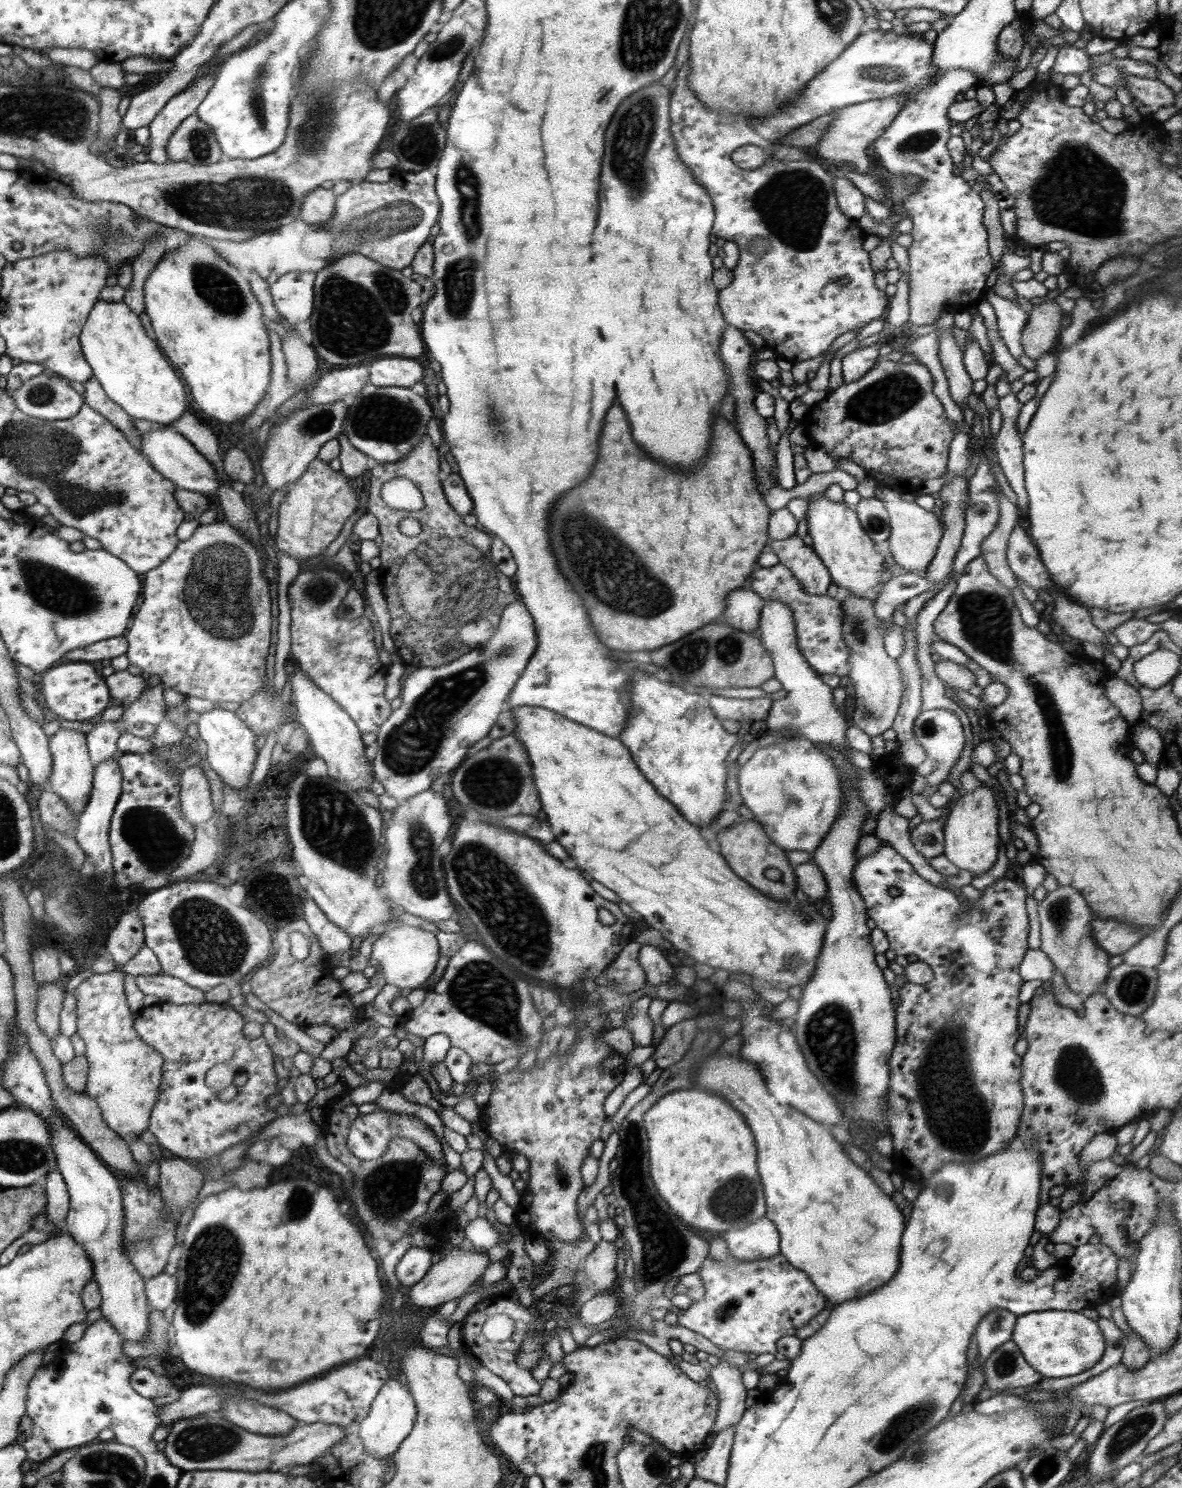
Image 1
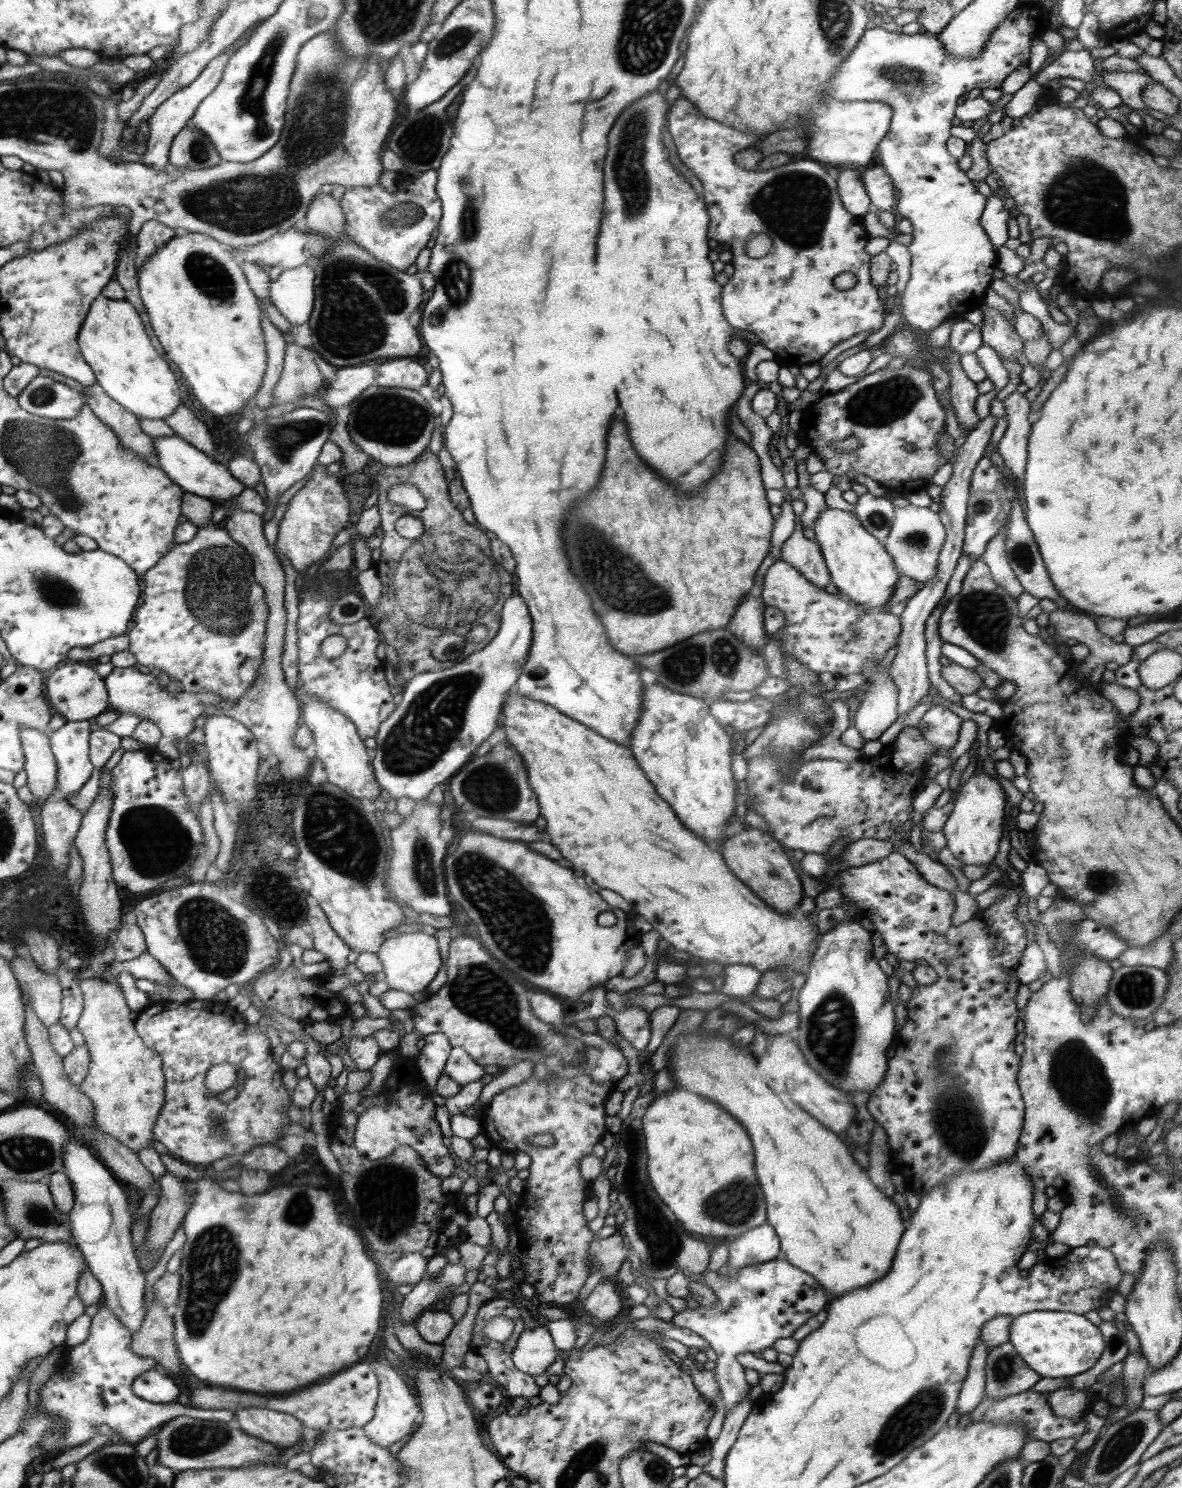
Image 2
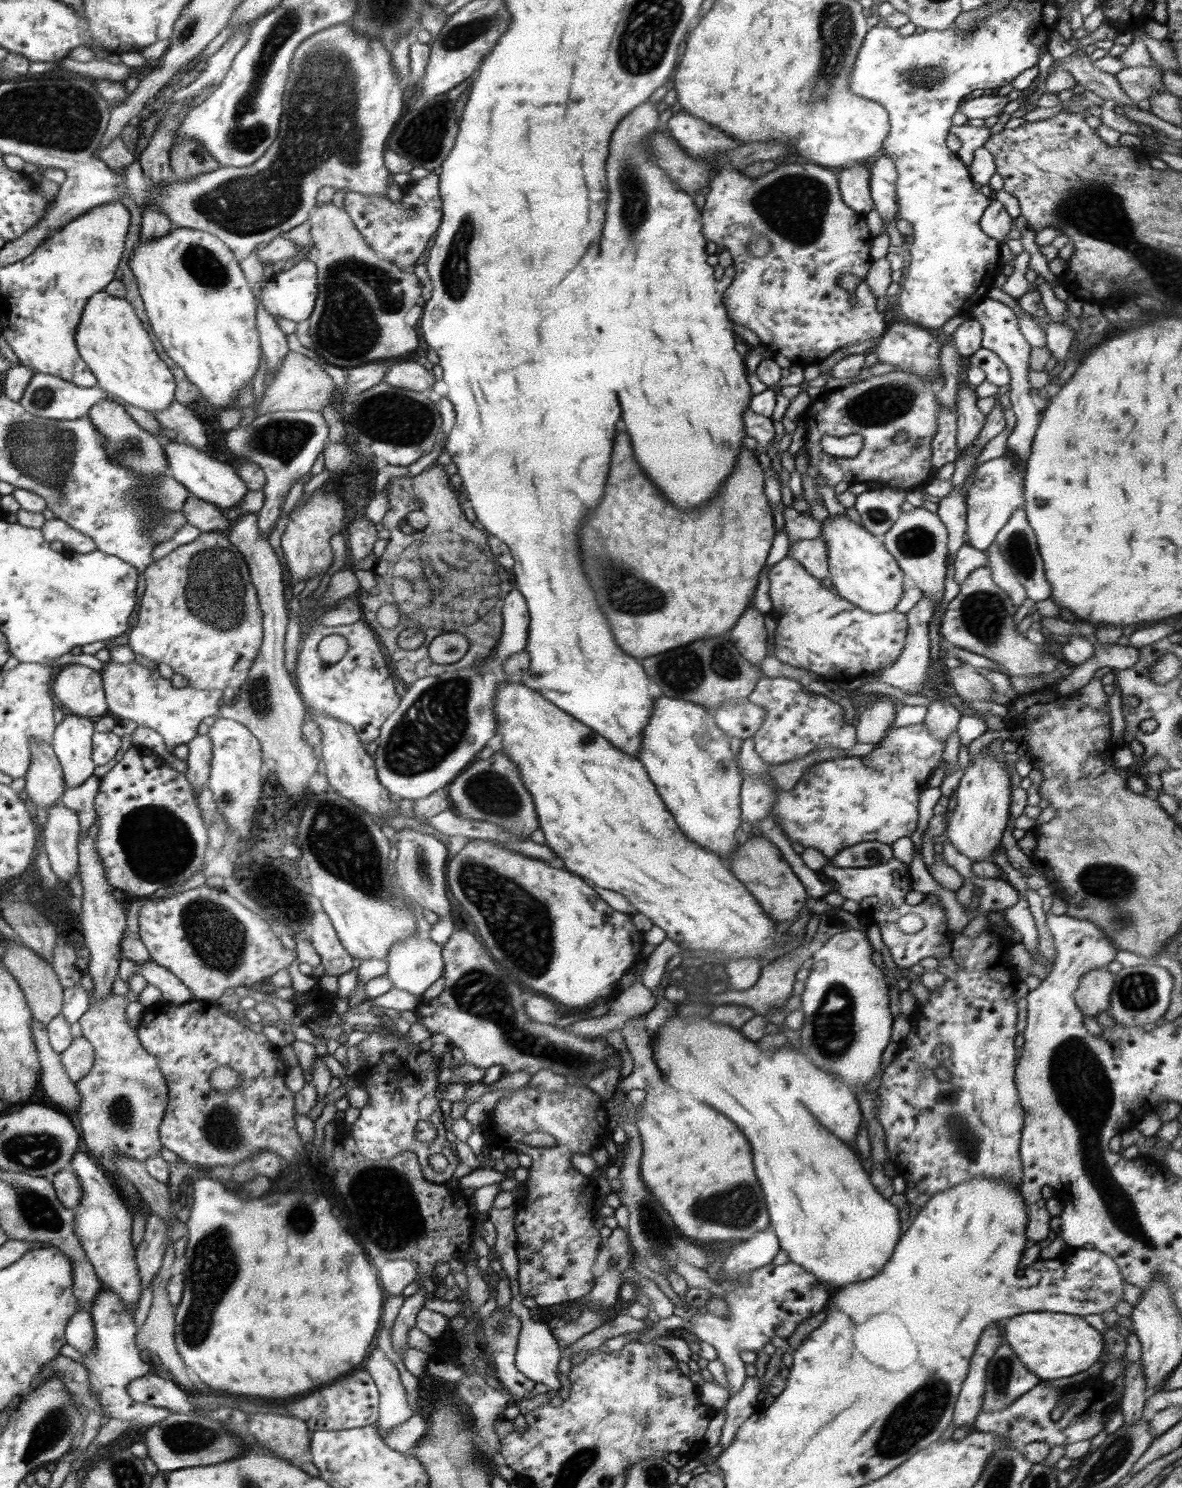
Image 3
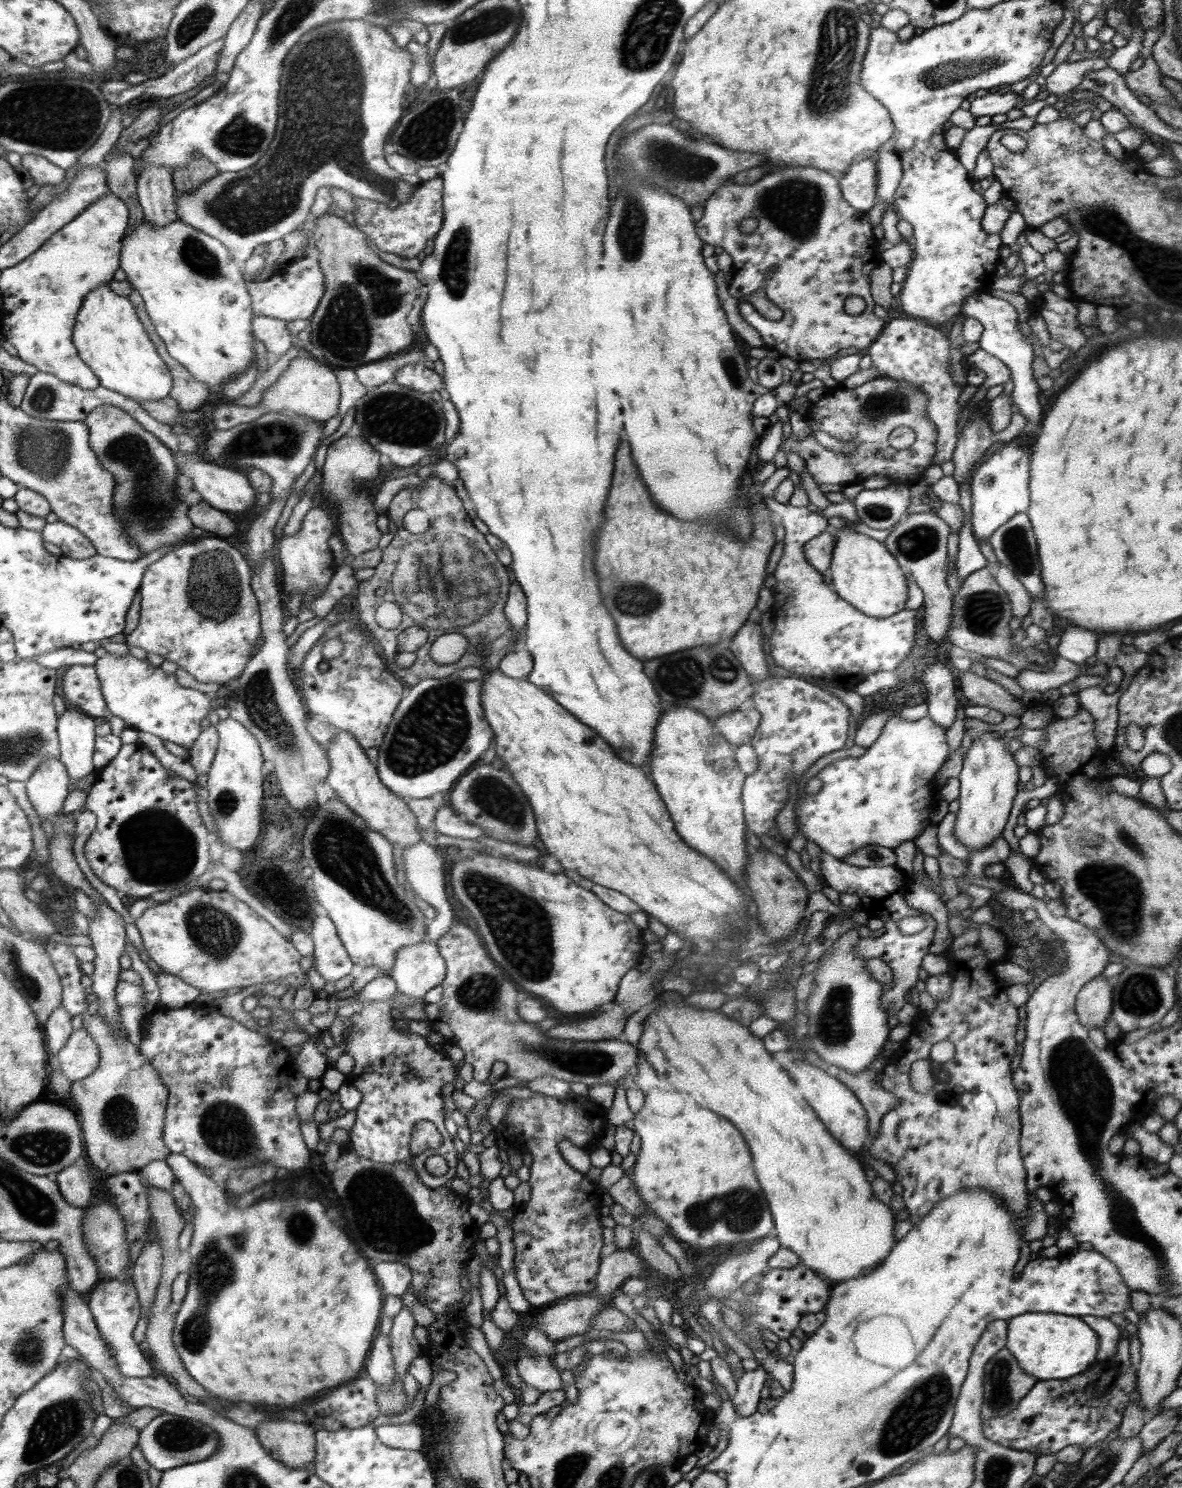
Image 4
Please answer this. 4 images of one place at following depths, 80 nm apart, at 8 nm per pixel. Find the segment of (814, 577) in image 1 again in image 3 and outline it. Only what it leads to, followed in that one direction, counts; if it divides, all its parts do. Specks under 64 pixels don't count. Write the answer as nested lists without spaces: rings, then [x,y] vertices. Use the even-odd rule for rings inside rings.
[[[822,538],[794,541],[789,547],[788,556],[796,559],[812,576],[819,581],[829,576],[828,550]]]

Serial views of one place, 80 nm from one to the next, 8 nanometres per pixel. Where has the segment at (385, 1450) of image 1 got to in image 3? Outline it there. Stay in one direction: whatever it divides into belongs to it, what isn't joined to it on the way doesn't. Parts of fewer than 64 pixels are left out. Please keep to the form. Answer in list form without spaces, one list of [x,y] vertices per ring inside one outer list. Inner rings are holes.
[[[376,1347],[371,1356],[364,1360],[364,1367],[374,1379],[379,1390],[378,1438],[384,1440],[384,1433],[402,1424],[414,1412],[406,1401],[406,1391],[400,1380],[398,1369],[386,1357],[380,1347]]]

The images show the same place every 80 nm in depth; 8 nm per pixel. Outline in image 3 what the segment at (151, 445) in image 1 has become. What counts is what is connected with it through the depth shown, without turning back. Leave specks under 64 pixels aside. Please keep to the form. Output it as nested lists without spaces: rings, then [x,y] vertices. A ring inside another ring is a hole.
[[[169,440],[164,446],[164,452],[169,464],[168,474],[186,488],[193,497],[214,504],[220,510],[234,509],[242,503],[248,488],[240,480],[234,464],[227,464],[215,458],[212,451],[198,449],[186,442]]]

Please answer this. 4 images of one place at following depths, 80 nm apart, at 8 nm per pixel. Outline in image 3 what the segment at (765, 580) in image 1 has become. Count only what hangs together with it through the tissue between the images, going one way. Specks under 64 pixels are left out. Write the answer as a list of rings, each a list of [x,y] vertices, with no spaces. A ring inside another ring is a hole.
[[[786,556],[769,569],[771,614],[776,620],[774,646],[770,654],[784,664],[816,672],[824,681],[831,680],[842,684],[870,675],[875,670],[890,668],[901,655],[908,630],[906,614],[891,611],[874,614],[858,608],[855,604],[842,598],[834,590],[822,586],[818,578],[812,576],[796,559]]]

